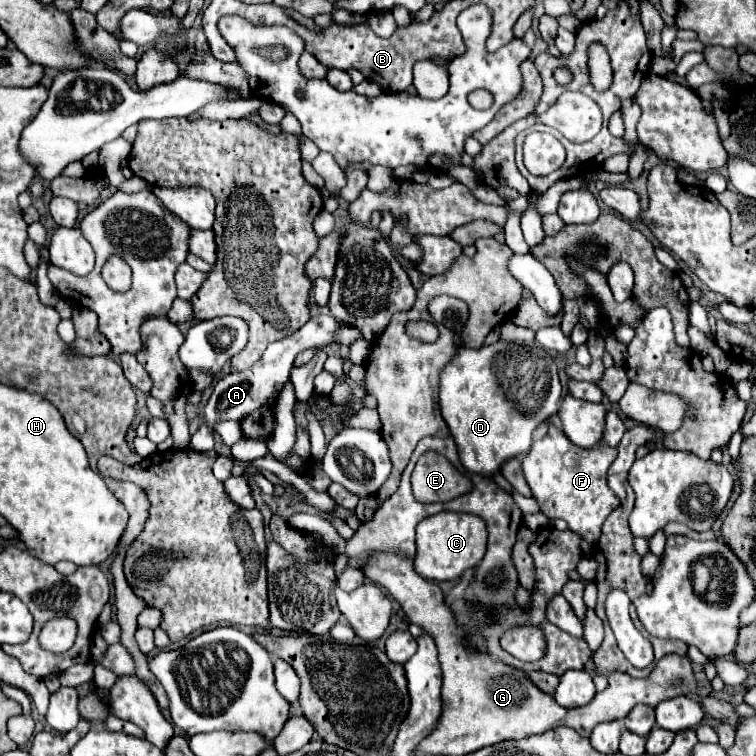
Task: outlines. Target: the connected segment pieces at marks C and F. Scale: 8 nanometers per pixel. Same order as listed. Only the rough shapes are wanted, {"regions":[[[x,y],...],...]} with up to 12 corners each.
{"regions":[[[438,512],[416,526],[414,570],[460,578],[486,554],[486,522]],[[552,424],[522,460],[540,512],[596,544],[616,448]]]}

